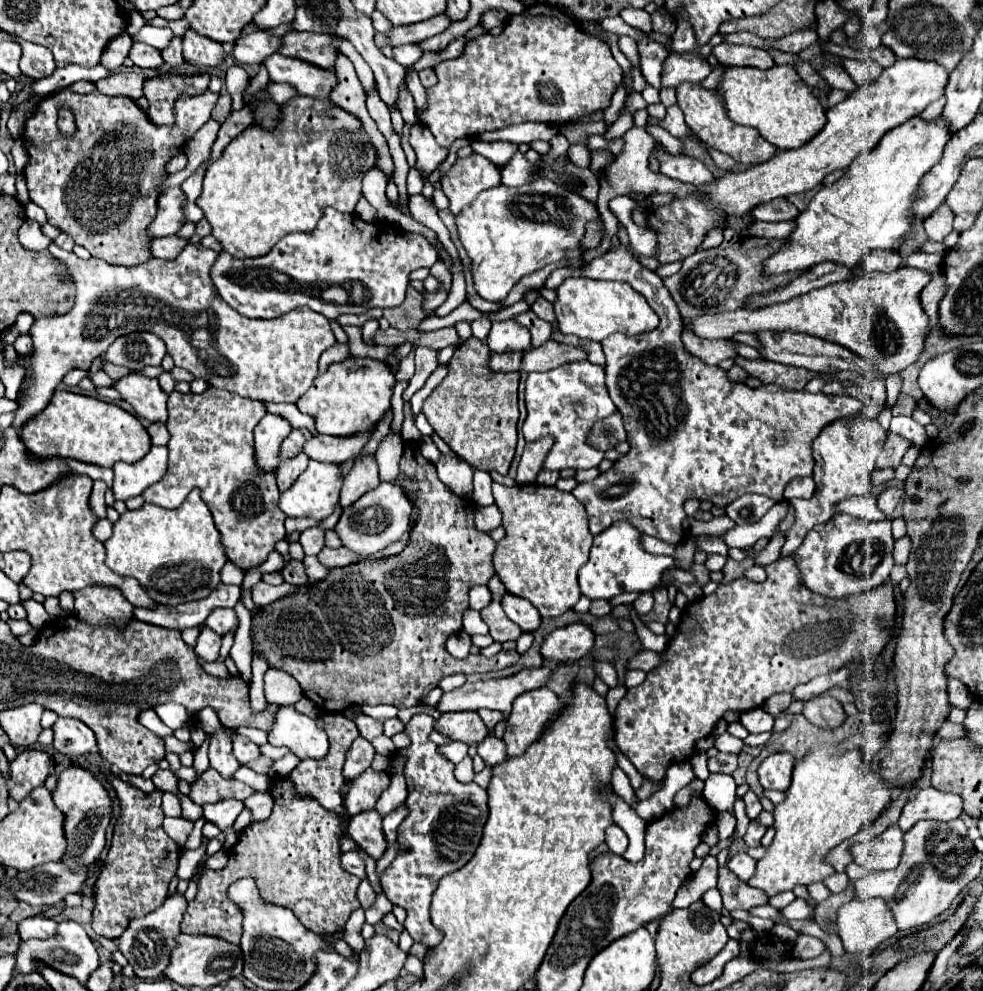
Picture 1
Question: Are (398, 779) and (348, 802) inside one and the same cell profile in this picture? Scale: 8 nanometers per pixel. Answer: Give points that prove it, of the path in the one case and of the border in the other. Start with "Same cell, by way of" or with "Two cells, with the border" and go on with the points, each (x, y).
Two cells, with the border (375, 808), (375, 805), (377, 804), (379, 797), (389, 788), (391, 782), (390, 776)

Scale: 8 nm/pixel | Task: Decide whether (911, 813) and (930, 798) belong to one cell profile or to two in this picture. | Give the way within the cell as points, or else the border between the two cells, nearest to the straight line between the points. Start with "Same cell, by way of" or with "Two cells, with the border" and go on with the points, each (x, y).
Same cell, by way of (923, 803)

